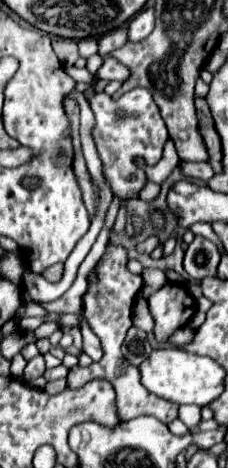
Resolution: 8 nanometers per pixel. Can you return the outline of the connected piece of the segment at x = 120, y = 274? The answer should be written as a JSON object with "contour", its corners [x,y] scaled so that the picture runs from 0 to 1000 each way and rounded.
{"contour":[[[482,521],[439,568],[430,568],[430,603],[412,611],[386,611],[377,628],[360,632],[368,675],[386,679],[386,692],[404,697],[412,714],[447,726],[452,763],[447,769],[386,784],[333,780],[311,786],[294,801],[294,823],[298,829],[333,833],[333,829],[368,825],[395,808],[474,808],[509,833],[509,876],[526,885],[526,902],[561,902],[605,889],[675,889],[702,902],[746,906],[781,889],[781,868],[649,838],[614,816],[605,786],[579,782],[570,774],[553,774],[553,765],[535,761],[535,731],[553,722],[561,701],[579,697],[579,679],[570,679],[579,645],[623,615],[623,590],[561,581],[553,560],[561,560],[553,534]]]}

